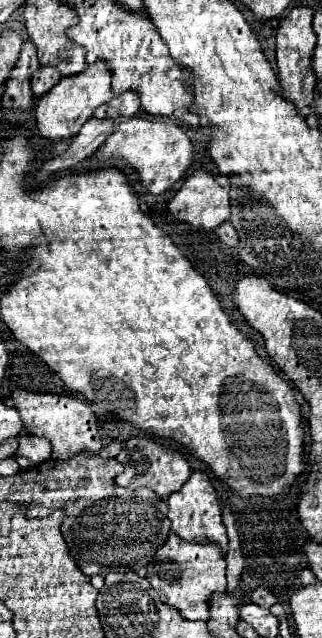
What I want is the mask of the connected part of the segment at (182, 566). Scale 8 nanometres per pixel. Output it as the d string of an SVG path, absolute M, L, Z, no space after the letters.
M171 531L167 543L155 553L147 565L147 581L159 593L161 601L175 607L181 617L187 619L209 619L209 597L215 591L225 589L225 559L217 543L187 543Z

